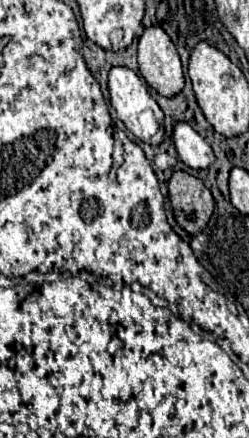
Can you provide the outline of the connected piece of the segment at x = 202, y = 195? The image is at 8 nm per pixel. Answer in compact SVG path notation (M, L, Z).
M175 171L167 189L179 227L191 235L197 235L207 225L215 208L210 190L201 183L201 179L185 171Z

